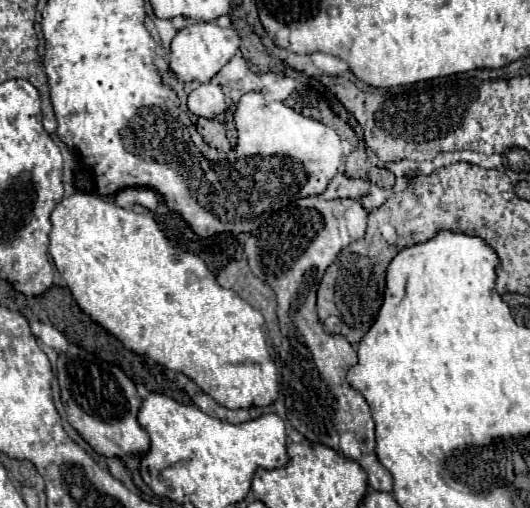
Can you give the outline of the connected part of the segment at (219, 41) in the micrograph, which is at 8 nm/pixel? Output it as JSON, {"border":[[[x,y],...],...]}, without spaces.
{"border":[[[192,23],[176,33],[170,45],[170,71],[184,83],[200,81],[208,83],[238,51],[240,37],[238,33],[230,29],[222,29],[214,23]]]}

